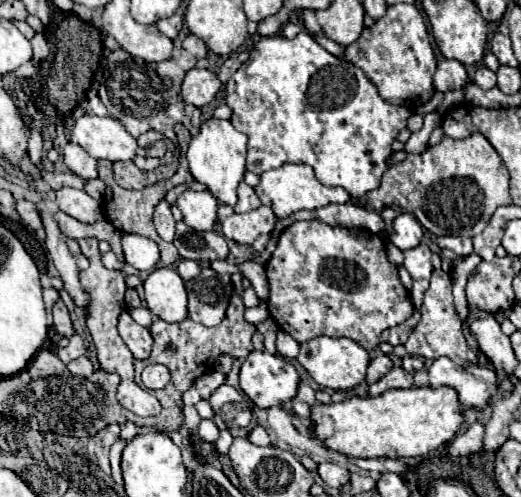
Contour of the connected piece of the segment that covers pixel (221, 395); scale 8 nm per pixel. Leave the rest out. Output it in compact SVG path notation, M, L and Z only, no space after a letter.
M222 384L211 396L208 398L208 402L210 402L210 406L214 411L214 422L220 428L220 430L224 430L226 428L226 424L223 420L220 420L220 408L222 408L222 404L233 403L240 401L242 402L242 395L232 386L227 384Z

